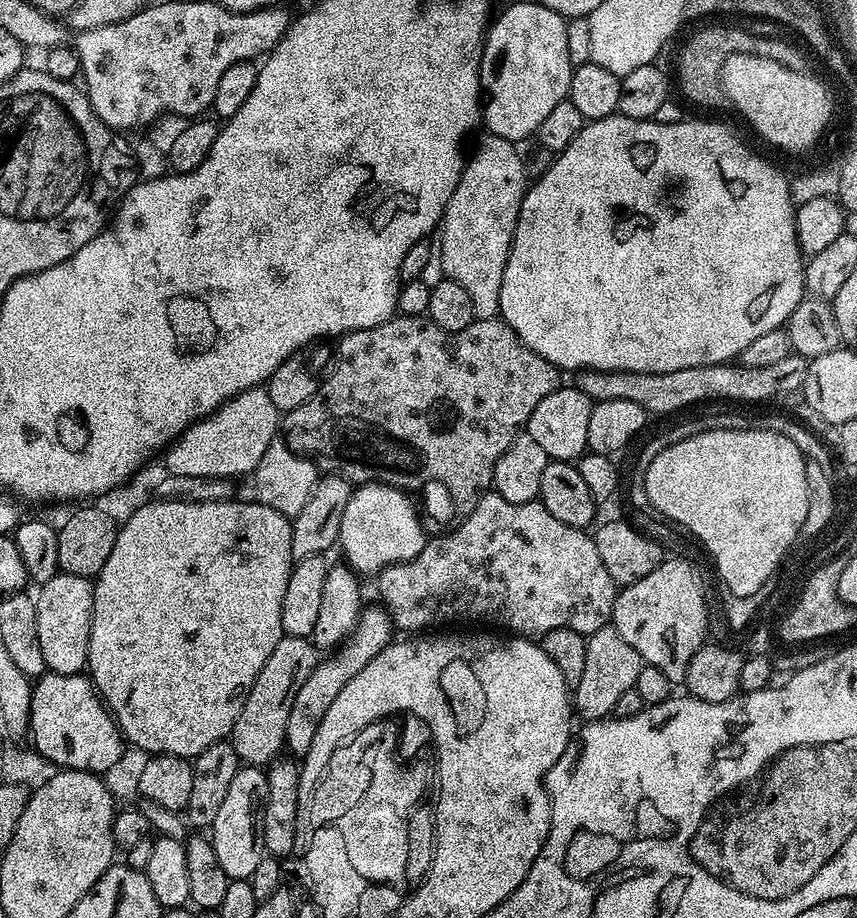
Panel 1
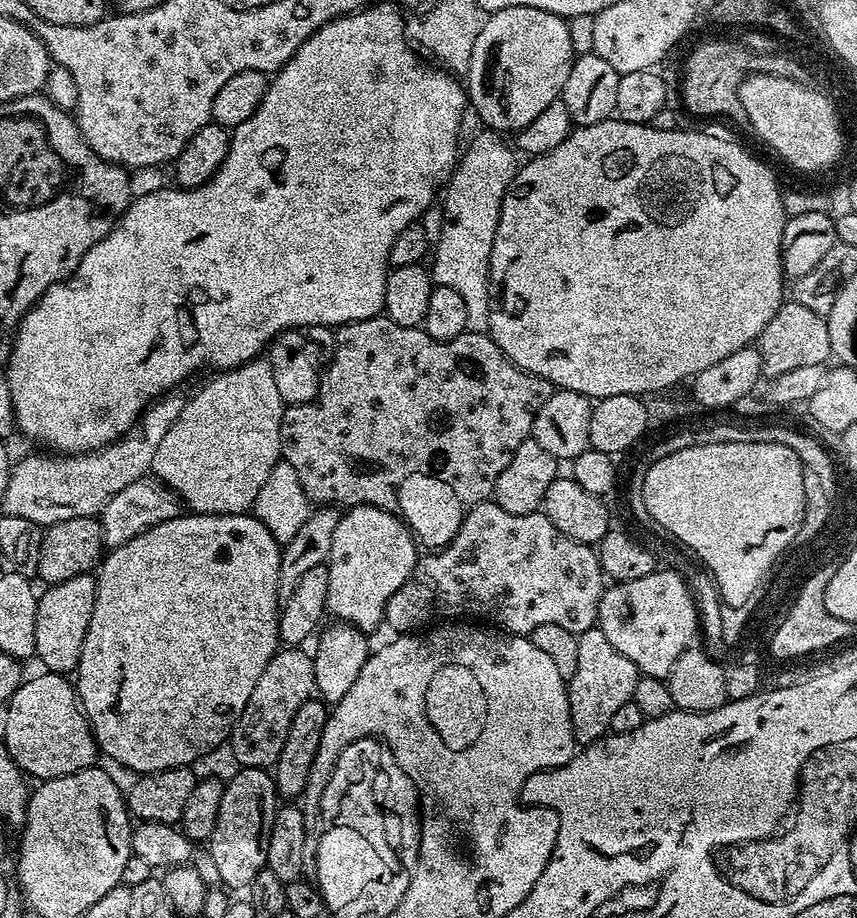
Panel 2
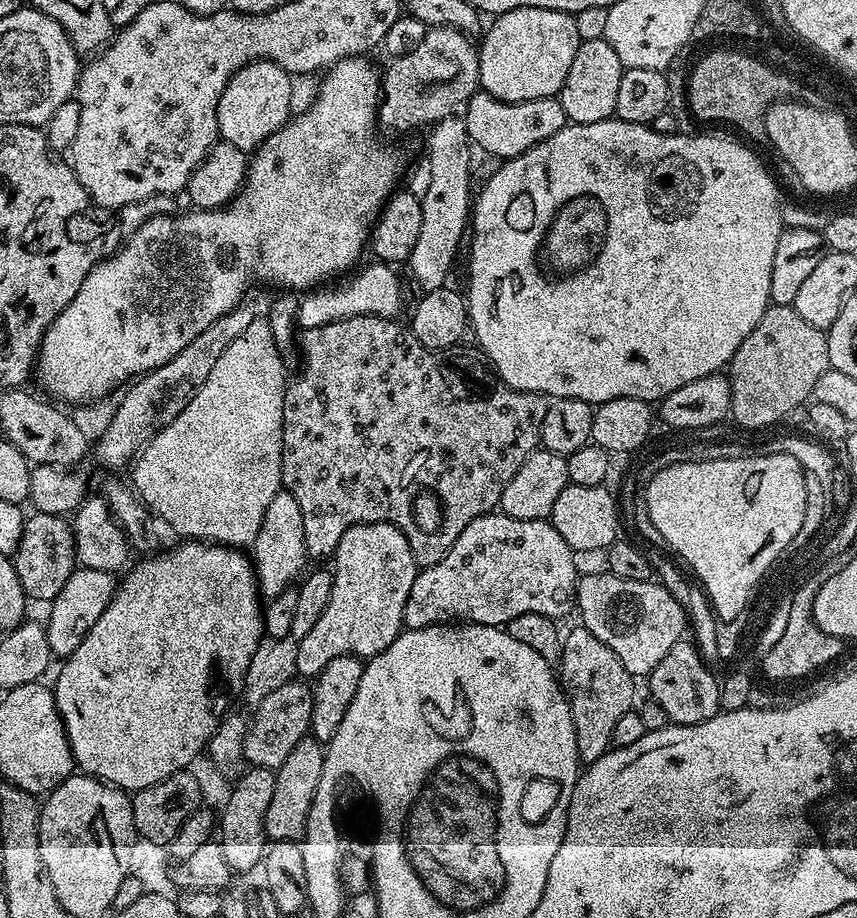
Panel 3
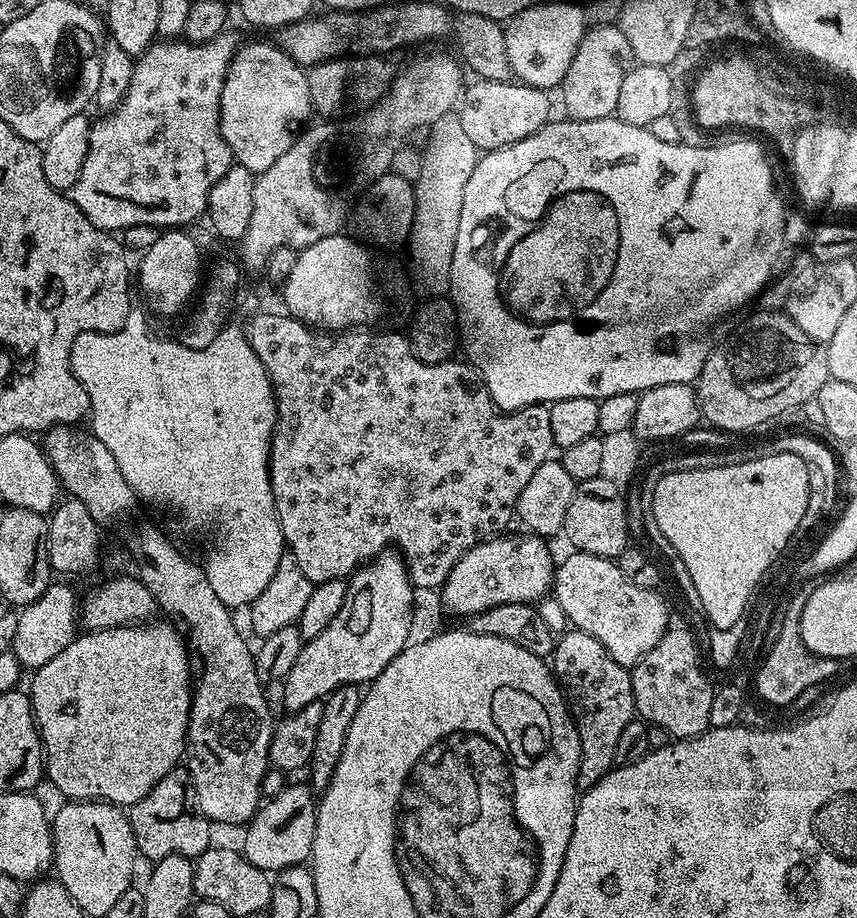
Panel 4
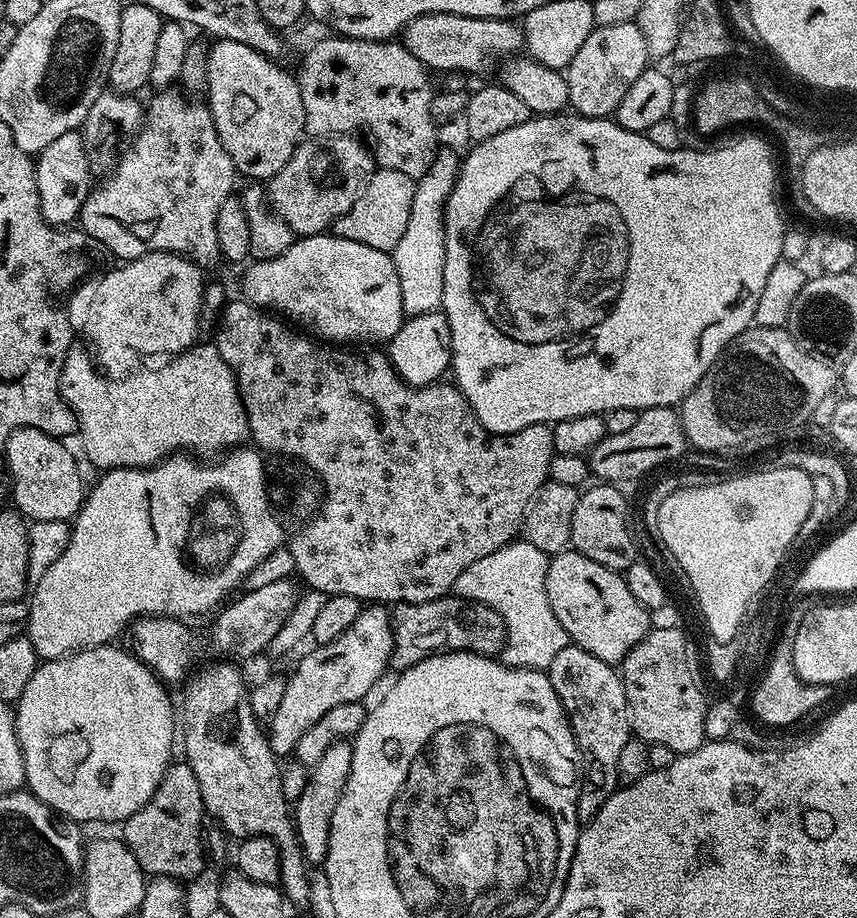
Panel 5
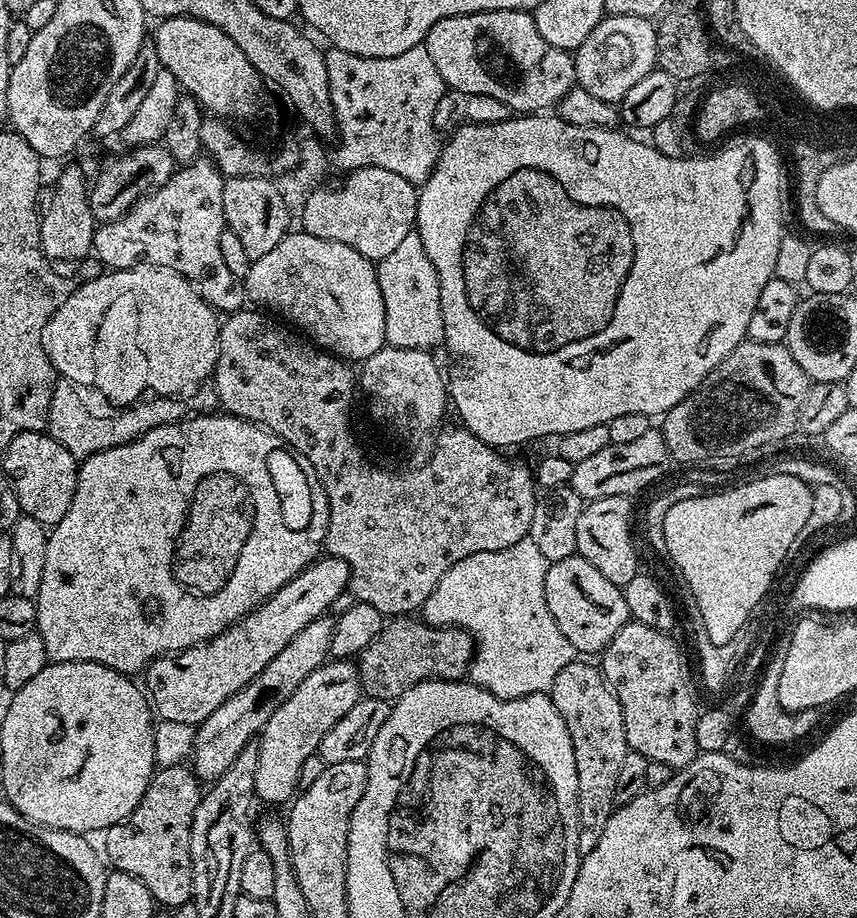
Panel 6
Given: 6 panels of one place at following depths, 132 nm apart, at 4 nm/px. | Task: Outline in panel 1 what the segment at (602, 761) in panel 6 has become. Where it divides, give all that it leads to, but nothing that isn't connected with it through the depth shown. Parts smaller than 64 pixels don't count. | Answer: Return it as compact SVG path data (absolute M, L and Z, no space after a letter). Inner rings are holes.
M611 626L600 628L586 639L586 667L574 686L574 708L581 721L591 722L611 717L618 706L618 697L636 687L642 661L638 650Z

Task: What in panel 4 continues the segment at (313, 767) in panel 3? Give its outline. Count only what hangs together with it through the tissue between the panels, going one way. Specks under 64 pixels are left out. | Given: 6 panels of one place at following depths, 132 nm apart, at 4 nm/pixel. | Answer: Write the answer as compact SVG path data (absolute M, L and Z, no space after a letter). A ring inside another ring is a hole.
M285 783L282 791L277 796L267 797L248 821L243 829L242 851L250 866L258 866L258 870L275 874L311 861L317 801L314 796L312 800L313 789L304 784Z

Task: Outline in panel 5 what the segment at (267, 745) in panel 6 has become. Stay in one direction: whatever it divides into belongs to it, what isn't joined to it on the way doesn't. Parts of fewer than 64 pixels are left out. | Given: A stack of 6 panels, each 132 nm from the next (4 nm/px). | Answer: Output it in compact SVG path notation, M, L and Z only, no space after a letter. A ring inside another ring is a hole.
M384 606L361 607L357 621L342 638L330 644L313 647L309 656L300 660L300 665L286 680L286 694L282 694L282 706L278 706L270 721L268 744L277 757L288 758L295 753L298 740L324 714L330 714L334 706L346 702L363 701L364 695L380 680L384 671L389 671L394 646L392 633L393 617Z

